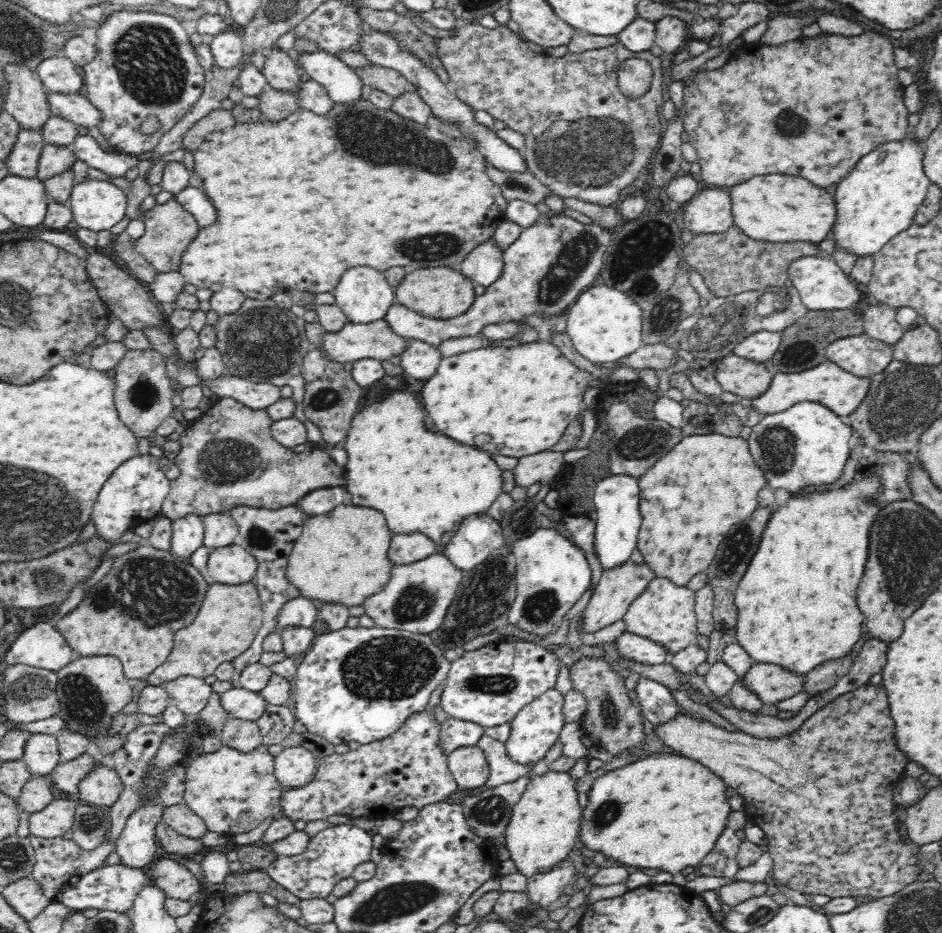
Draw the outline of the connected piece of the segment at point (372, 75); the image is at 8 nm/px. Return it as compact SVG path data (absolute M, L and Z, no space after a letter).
M371 65L355 70L366 86L382 90L392 98L398 98L404 93L418 93L417 86L414 86L405 76L393 68L386 68L378 65Z

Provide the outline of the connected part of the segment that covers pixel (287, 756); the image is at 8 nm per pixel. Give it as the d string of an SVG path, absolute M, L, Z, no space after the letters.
M289 747L274 758L274 776L286 789L308 784L315 775L316 757L304 747Z

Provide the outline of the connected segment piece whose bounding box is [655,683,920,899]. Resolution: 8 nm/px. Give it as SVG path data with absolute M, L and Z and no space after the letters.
M866 683L852 692L836 697L818 712L810 715L810 718L796 732L782 738L762 739L740 730L731 732L713 726L708 722L703 722L684 712L680 712L676 719L670 720L664 726L656 727L655 730L666 746L674 748L684 757L703 764L704 767L708 767L712 773L718 775L726 783L727 787L734 788L737 794L743 798L743 810L747 821L759 826L764 832L764 841L768 847L767 852L772 857L773 876L780 886L799 890L804 895L825 894L831 899L854 896L882 898L900 892L906 885L916 880L916 876L920 874L920 867L916 865L916 850L920 846L906 838L902 822L898 822L894 811L895 804L892 802L892 792L894 792L894 787L898 786L898 781L903 779L904 766L908 764L908 758L896 747L896 739L894 739L895 724L889 712L888 696L886 696L882 685L872 686Z

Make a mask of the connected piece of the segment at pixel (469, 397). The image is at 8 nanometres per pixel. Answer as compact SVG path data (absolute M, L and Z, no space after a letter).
M543 341L520 347L477 348L454 356L443 357L436 374L422 388L422 404L434 426L456 442L480 448L492 455L515 459L550 451L564 436L567 426L578 417L588 386L604 385L586 370L580 370L553 344Z

